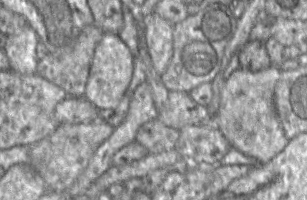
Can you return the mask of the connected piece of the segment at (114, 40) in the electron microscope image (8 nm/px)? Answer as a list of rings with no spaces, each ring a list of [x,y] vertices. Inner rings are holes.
[[[106,33],[95,48],[84,97],[98,110],[115,108],[125,95],[132,74],[133,55],[130,49],[118,35]]]

